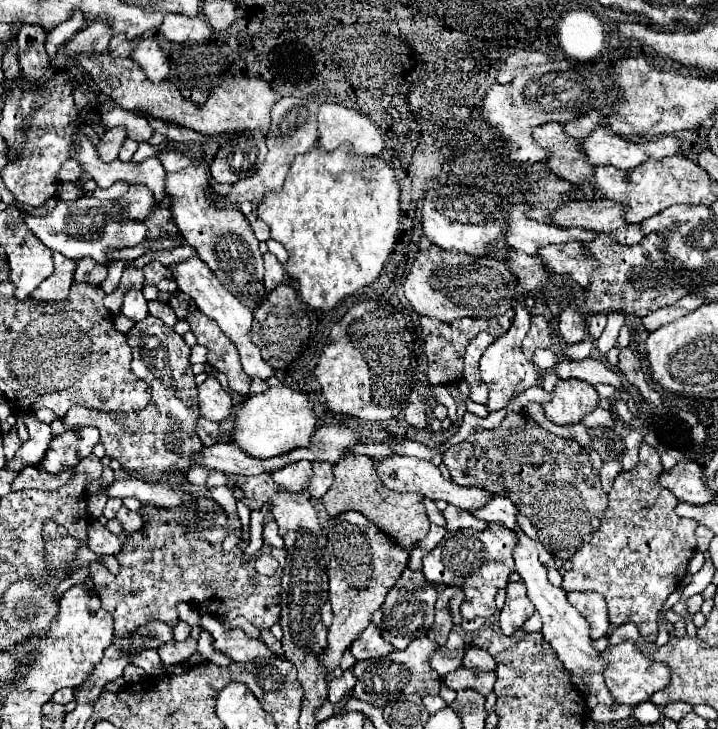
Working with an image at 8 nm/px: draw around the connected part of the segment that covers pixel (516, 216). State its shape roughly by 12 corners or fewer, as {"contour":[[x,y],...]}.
{"contour":[[509,211],[505,245],[535,255],[559,241],[589,241],[597,233],[557,229]]}

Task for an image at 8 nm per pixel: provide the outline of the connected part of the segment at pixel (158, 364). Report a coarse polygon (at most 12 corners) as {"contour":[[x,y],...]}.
{"contour":[[155,317],[127,333],[151,387],[135,413],[75,407],[109,459],[137,475],[201,451],[191,347]]}

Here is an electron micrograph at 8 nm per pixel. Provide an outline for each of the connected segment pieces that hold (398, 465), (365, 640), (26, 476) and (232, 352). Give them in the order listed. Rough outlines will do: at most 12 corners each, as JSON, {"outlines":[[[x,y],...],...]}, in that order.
{"outlines":[[[417,457],[375,459],[387,489],[421,493],[461,509],[493,495],[459,487]],[[369,625],[351,645],[355,659],[385,657],[393,647]],[[25,467],[17,473],[13,491],[53,491],[71,481],[73,471],[53,473]],[[195,311],[185,321],[209,349],[209,365],[245,397],[251,379],[237,347],[213,319]]]}

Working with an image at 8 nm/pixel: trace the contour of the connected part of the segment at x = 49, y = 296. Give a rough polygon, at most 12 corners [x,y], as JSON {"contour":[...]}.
{"contour":[[53,255],[55,271],[33,299],[63,301],[73,283],[75,261]]}

